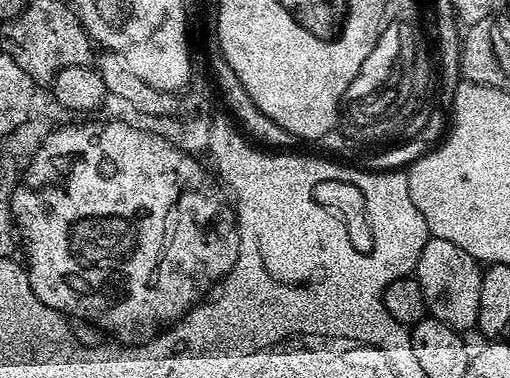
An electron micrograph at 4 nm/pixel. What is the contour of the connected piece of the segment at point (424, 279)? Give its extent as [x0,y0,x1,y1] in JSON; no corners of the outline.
[414,237,482,332]

